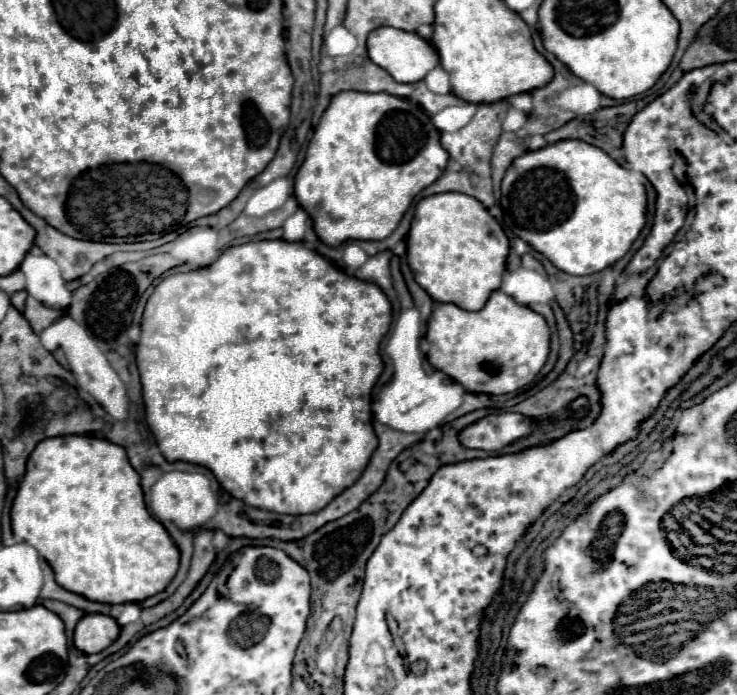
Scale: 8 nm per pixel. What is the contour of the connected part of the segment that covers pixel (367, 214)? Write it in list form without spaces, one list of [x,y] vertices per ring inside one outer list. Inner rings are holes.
[[[342,91],[324,111],[308,143],[306,159],[296,173],[294,193],[314,219],[314,231],[326,245],[338,247],[344,241],[378,241],[386,239],[398,227],[412,199],[432,185],[444,173],[446,165],[448,153],[440,145],[440,131],[418,103],[388,93]]]

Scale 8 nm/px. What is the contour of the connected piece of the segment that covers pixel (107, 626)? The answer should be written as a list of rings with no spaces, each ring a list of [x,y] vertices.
[[[84,615],[74,631],[74,645],[82,653],[100,653],[120,635],[120,625],[108,615]]]

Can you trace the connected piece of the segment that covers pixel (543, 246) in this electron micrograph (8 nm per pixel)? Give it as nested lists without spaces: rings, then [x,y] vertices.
[[[578,139],[558,141],[514,159],[502,179],[500,205],[504,209],[504,223],[512,233],[570,275],[592,275],[622,259],[644,229],[648,211],[646,189],[640,177],[620,167],[602,149]]]

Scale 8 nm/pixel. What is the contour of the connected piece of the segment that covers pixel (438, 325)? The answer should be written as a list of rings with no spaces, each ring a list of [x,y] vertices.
[[[494,291],[488,303],[472,313],[452,303],[438,303],[428,321],[428,361],[458,381],[468,393],[504,395],[528,385],[544,367],[550,353],[550,329],[542,315]]]

